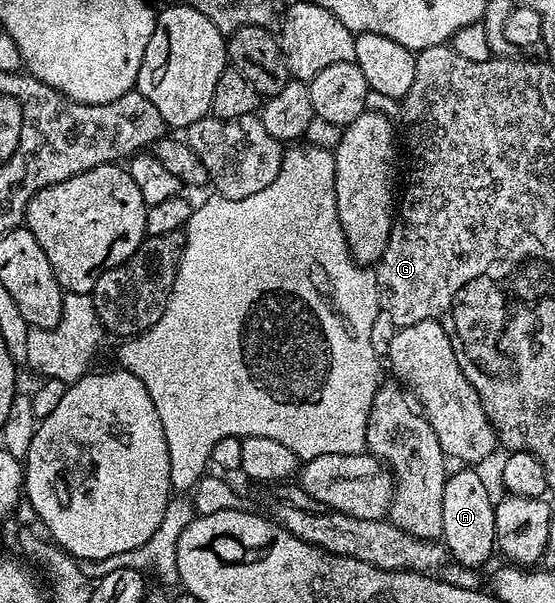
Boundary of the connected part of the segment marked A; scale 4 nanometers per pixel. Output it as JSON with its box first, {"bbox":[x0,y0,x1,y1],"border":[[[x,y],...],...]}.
{"bbox":[441,468,495,568],"border":[[[457,468],[448,475],[443,488],[443,532],[441,538],[448,557],[459,567],[476,568],[495,554],[495,498],[489,495],[489,486],[473,468]]]}

